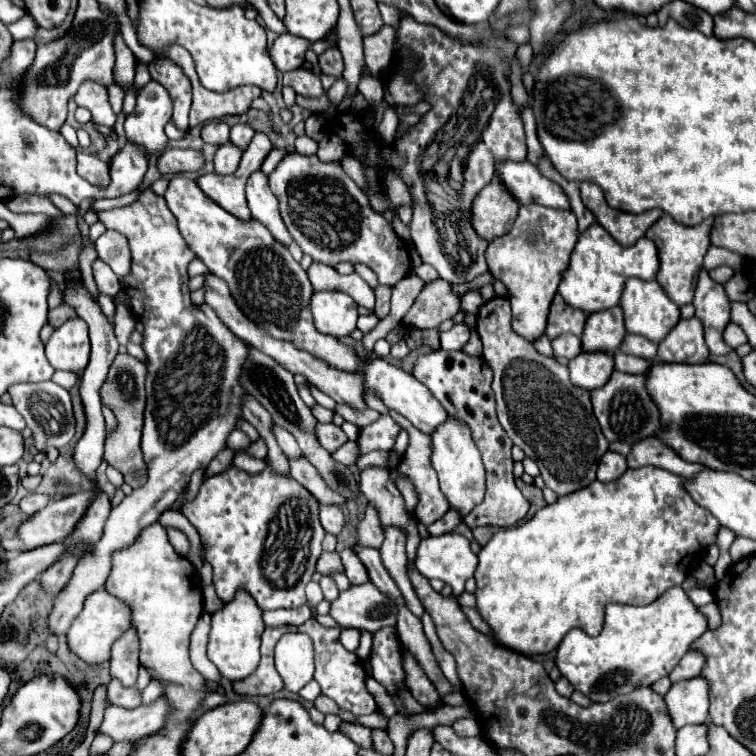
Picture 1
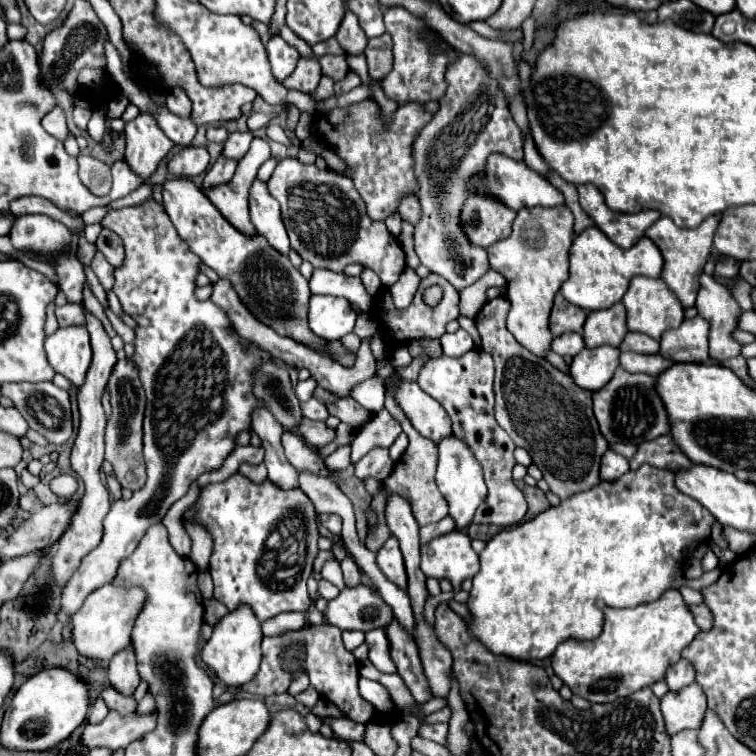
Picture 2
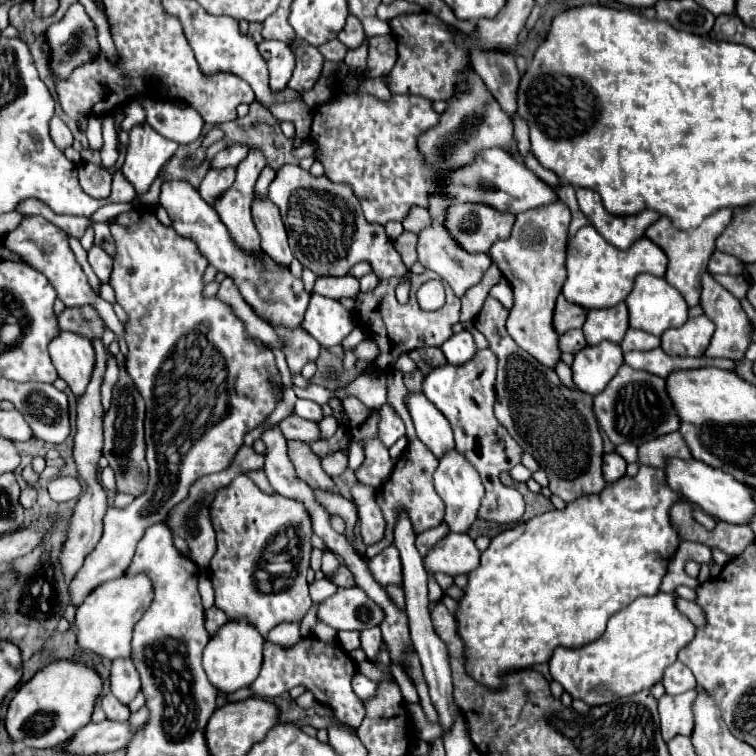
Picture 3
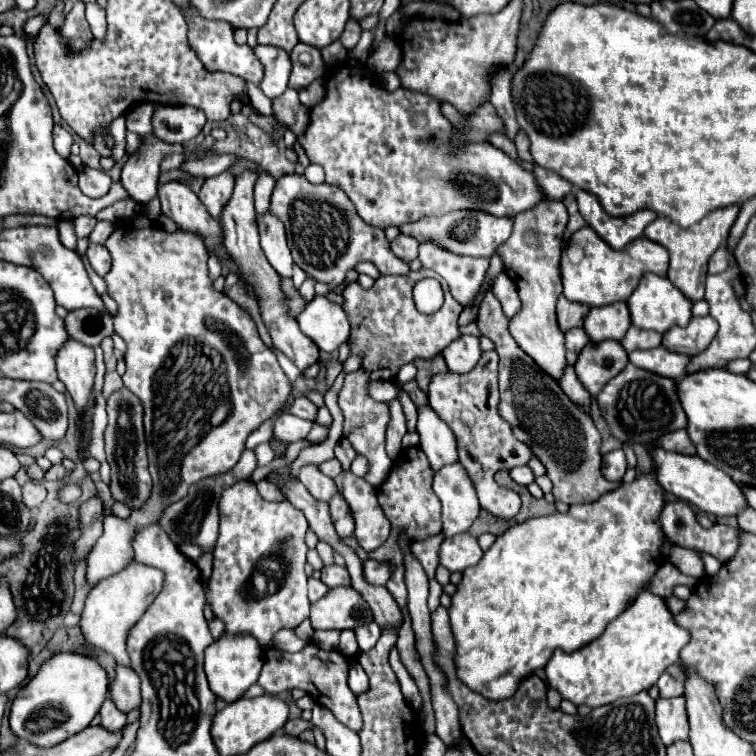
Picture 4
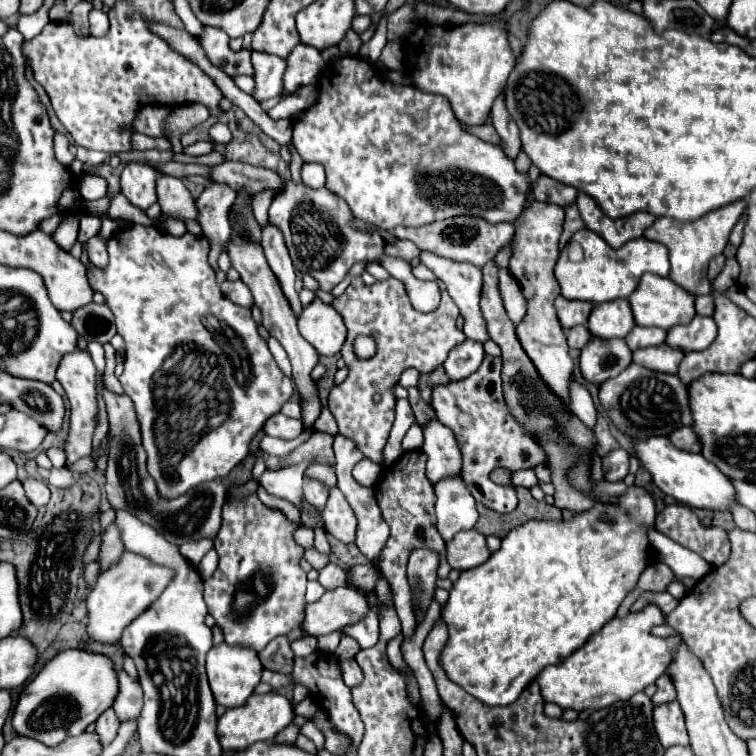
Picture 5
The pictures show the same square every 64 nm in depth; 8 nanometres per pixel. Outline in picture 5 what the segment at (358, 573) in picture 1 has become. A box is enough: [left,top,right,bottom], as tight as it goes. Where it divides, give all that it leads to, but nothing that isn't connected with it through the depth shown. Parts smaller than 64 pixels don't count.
[318,562,346,590]

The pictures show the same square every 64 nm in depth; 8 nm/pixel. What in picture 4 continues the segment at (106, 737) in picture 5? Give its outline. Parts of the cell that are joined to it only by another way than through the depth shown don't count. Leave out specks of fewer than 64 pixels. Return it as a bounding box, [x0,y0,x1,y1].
[100,698,126,732]

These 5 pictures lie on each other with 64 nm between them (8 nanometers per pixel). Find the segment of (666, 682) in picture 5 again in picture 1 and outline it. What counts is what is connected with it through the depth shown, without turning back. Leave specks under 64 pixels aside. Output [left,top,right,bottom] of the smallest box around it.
[670,652,704,684]

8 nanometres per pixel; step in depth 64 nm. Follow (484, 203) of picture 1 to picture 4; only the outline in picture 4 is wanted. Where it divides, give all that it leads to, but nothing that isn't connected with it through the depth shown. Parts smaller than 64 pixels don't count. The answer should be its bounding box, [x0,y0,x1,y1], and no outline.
[398,212,512,258]

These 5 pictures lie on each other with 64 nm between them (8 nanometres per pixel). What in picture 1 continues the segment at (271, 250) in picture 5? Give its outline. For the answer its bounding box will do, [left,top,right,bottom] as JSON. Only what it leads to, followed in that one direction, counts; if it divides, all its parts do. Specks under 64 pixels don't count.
[246,170,292,246]

